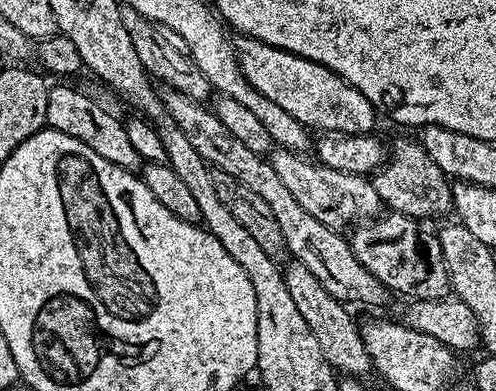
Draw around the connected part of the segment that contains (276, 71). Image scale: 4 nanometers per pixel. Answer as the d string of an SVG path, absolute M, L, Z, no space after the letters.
M239 34L237 38L233 40L234 54L247 82L268 97L269 101L275 102L283 116L295 119L303 128L318 126L323 127L321 130L326 133L354 133L359 130L358 123L364 122L372 114L370 102L335 71L293 55L291 51L281 51L279 47L252 39L249 35Z

